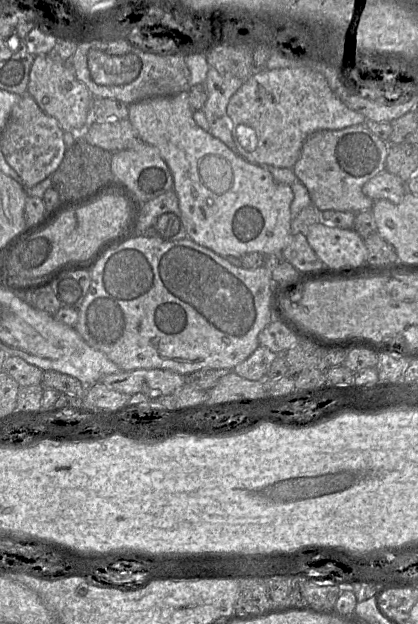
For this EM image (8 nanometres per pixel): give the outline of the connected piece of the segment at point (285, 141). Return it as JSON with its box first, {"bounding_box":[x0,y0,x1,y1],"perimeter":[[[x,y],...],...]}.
{"bounding_box":[227,68,364,167],"perimeter":[[[283,68],[254,73],[232,95],[227,105],[231,135],[238,153],[251,163],[289,167],[295,164],[305,139],[318,130],[340,130],[364,124],[364,115],[348,108],[331,90],[326,78],[312,68]]]}

